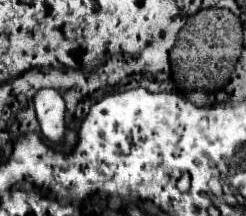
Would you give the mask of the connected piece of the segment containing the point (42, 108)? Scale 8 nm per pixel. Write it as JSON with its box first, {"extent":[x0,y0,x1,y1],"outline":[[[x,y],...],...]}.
{"extent":[34,88,66,144],"outline":[[[44,88],[38,92],[38,100],[34,108],[38,114],[38,124],[42,128],[42,134],[50,142],[62,144],[64,134],[66,134],[66,122],[64,122],[66,106],[64,106],[62,96],[52,88]]]}

